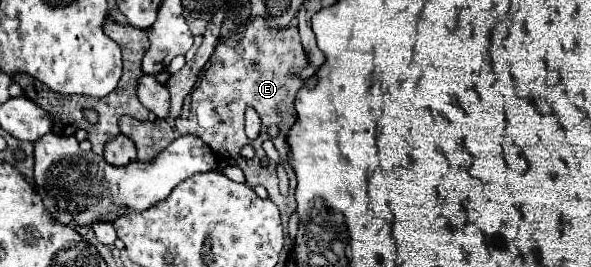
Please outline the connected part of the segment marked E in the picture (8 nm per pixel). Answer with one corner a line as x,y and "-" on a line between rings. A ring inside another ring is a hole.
249,18
243,26
229,32
227,38
221,36
221,40
215,46
215,54
211,54
209,62
203,66
201,74
195,80
193,92
185,98
181,114
175,118
175,130
185,134
199,136
215,154
219,162
219,170
225,166
239,166
247,176
247,186
265,186
269,200
273,200
281,210
283,224
289,222
291,214
296,211
297,202
295,191
297,180
295,174
285,158
287,154
287,128
295,124
295,94
303,86
303,80
297,76
291,76
293,72
299,72
307,66
307,56
301,48
299,30
295,26
273,30
269,28
265,18
-
247,108
253,108
261,118
261,134
257,140
249,140
243,130
243,114
-
271,124
279,126
277,137
267,136
267,128
-
270,139
281,154
281,164
285,166
285,172
289,176
289,194
283,196
279,192
279,178
277,178
277,164
269,164
267,168
261,168
259,160
265,158
265,150
261,148
263,140
-
251,144
255,148
255,158
243,160
239,156
239,150

